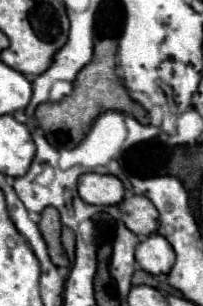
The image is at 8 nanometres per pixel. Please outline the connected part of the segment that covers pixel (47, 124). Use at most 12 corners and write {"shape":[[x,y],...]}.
{"shape":[[96,40],[74,92],[38,106],[56,150],[78,146],[106,110],[148,112],[116,74],[116,40]]}

